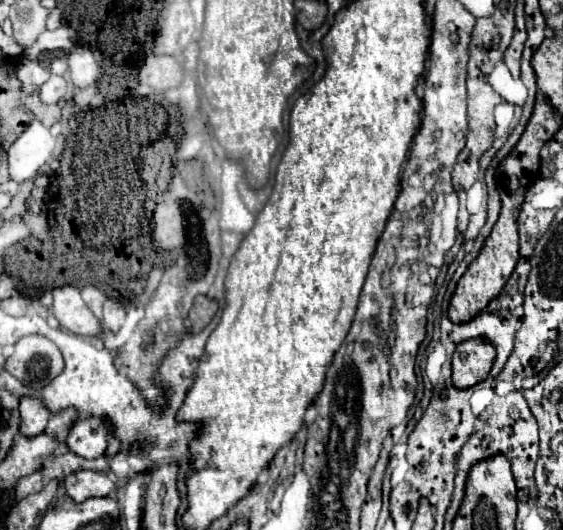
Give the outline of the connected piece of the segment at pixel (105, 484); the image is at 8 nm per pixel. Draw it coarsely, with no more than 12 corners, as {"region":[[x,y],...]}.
{"region":[[77,470],[65,476],[75,502],[115,490],[109,474]]}

